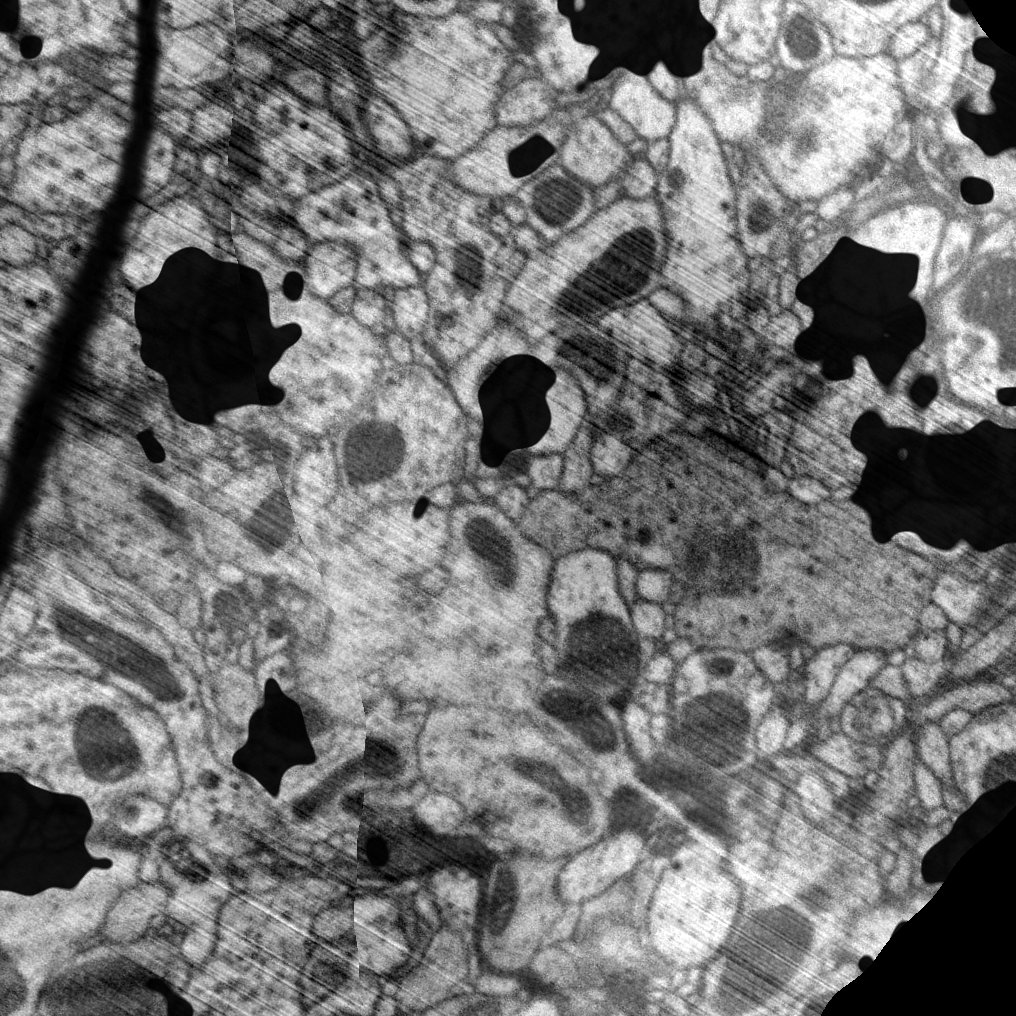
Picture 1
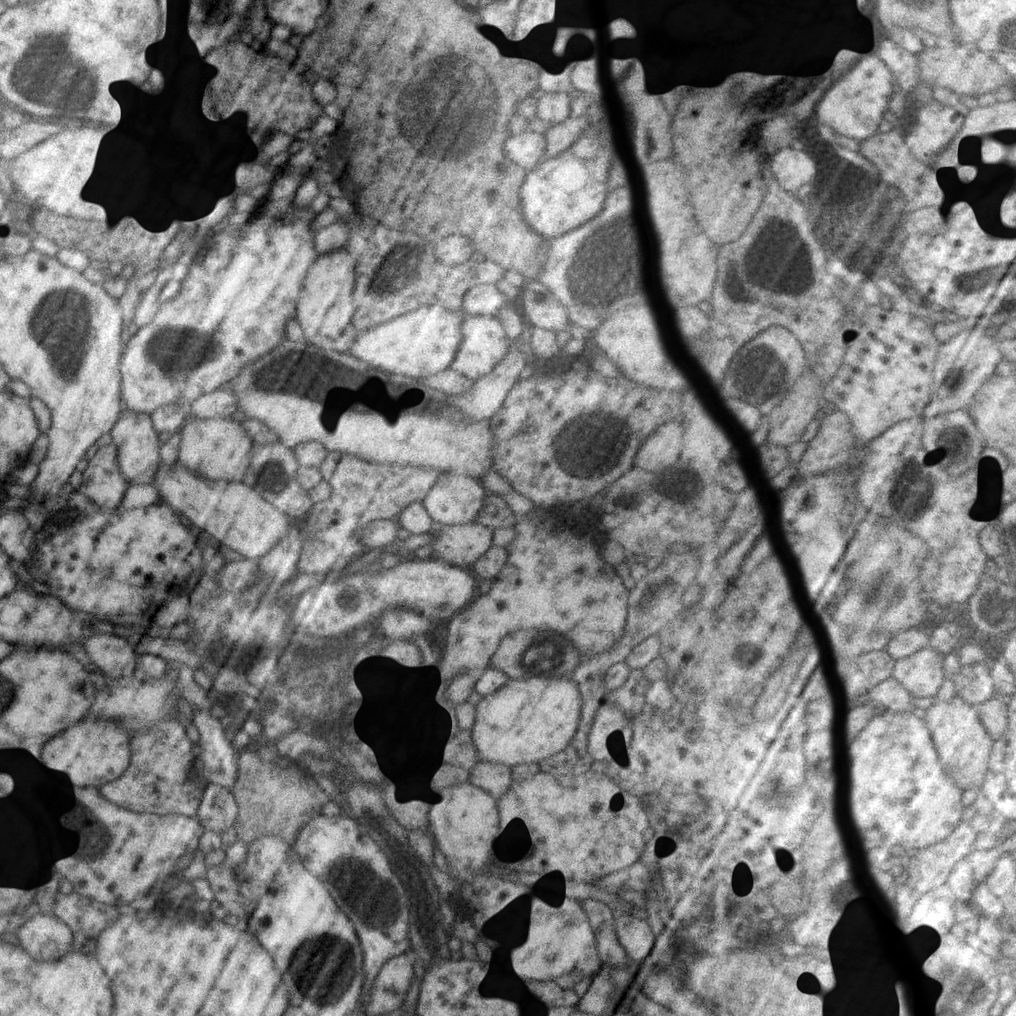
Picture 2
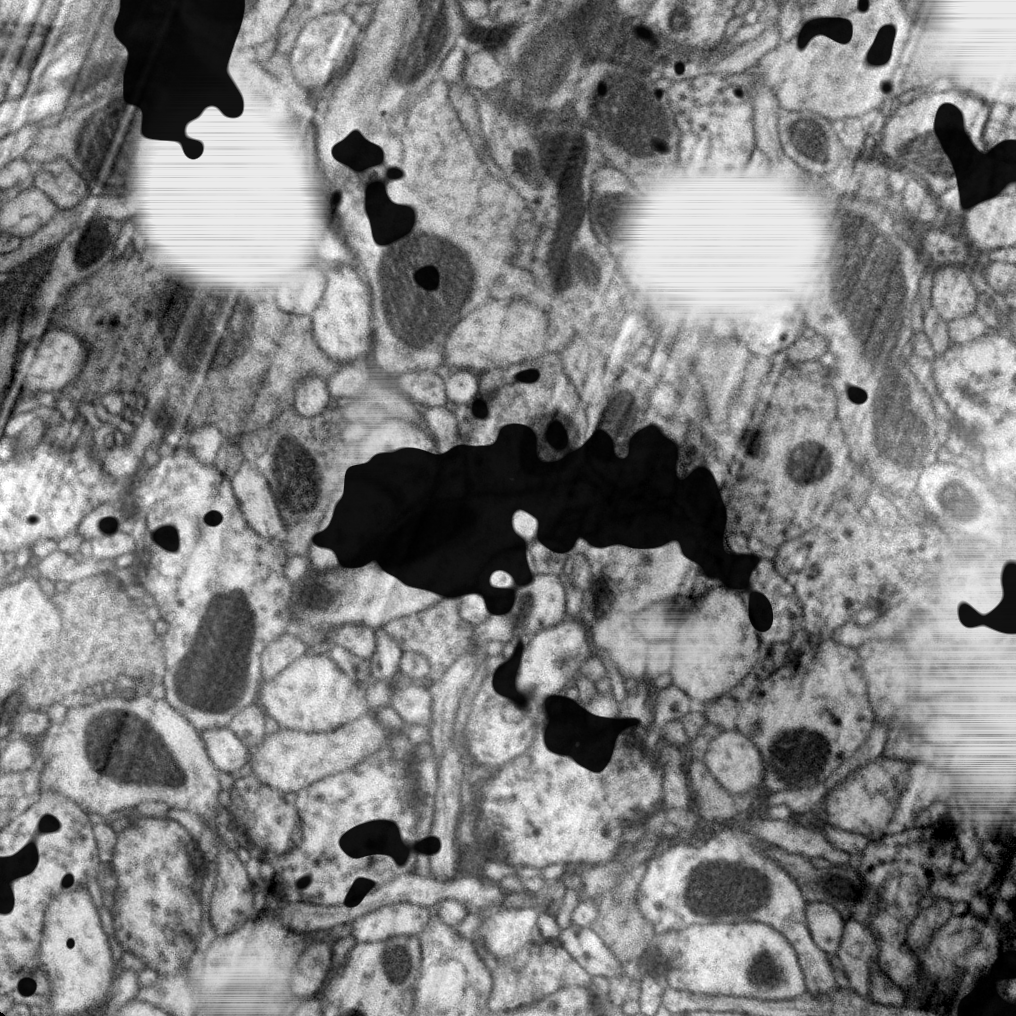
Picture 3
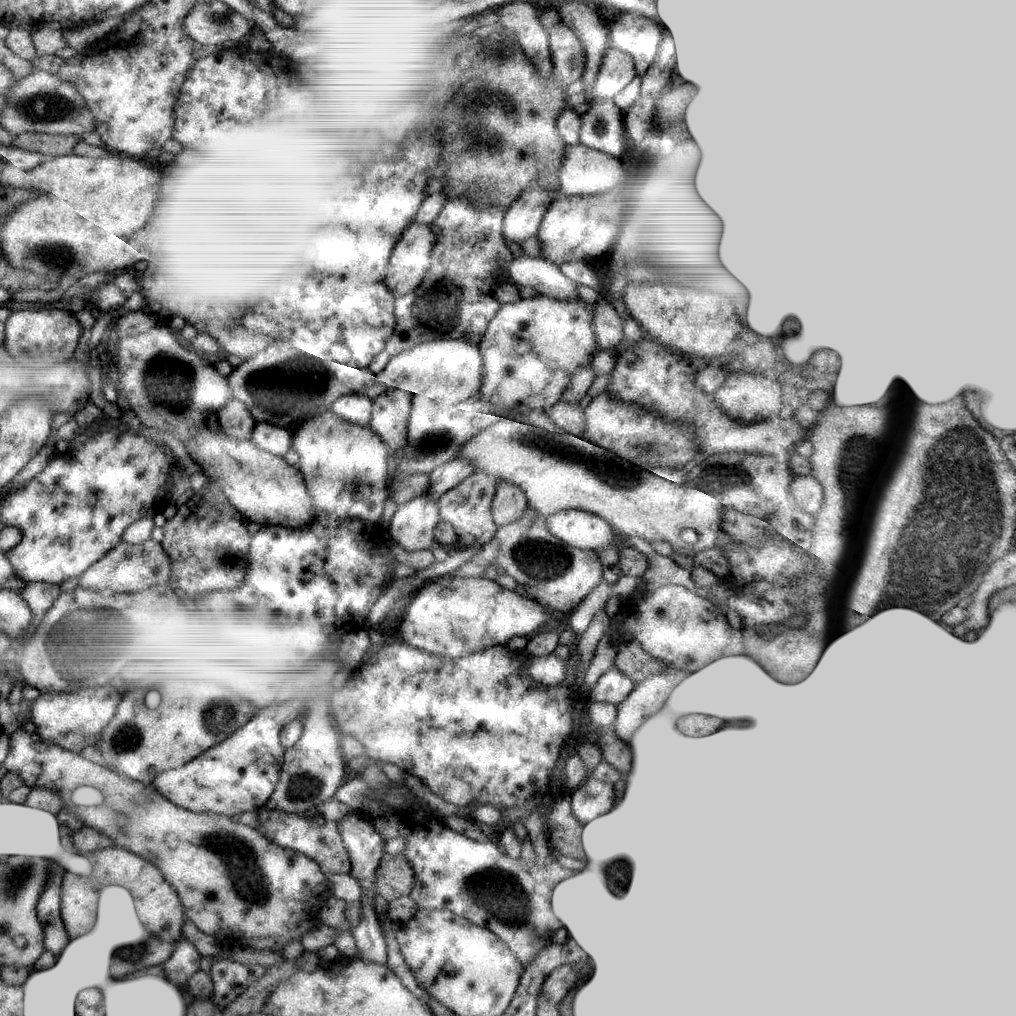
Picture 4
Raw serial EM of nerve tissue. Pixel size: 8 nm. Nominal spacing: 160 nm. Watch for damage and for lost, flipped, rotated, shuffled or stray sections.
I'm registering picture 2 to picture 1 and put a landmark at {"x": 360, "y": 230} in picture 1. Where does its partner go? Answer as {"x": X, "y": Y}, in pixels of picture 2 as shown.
{"x": 413, "y": 587}

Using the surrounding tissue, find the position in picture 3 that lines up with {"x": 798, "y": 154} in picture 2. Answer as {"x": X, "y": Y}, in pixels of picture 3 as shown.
{"x": 482, "y": 56}

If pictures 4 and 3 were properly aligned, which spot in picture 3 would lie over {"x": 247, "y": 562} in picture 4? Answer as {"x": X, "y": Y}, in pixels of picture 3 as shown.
{"x": 312, "y": 822}

